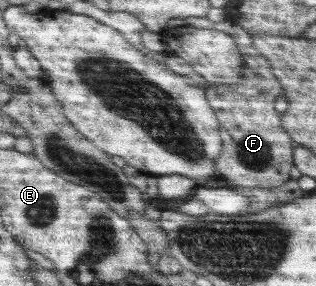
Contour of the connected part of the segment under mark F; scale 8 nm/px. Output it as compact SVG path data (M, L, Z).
M188 16L184 25L202 30L218 30L234 39L243 56L242 82L236 84L210 84L206 88L208 104L214 108L219 120L222 141L220 156L214 166L222 180L228 184L247 187L277 187L290 179L289 170L293 165L294 142L281 125L278 111L274 109L276 100L283 96L279 80L272 74L269 62L252 46L251 36L238 23L230 20L212 22L206 17Z

